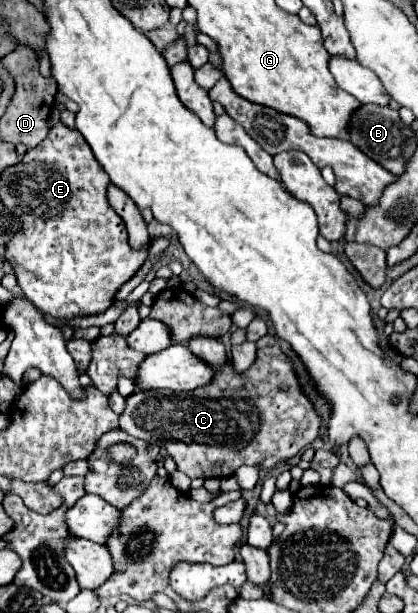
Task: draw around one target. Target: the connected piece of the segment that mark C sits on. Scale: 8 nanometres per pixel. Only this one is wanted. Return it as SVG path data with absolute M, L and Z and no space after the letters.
M267 346L257 350L257 360L247 372L235 372L227 362L225 368L215 372L215 380L209 386L195 388L189 392L161 392L147 390L135 392L127 398L127 408L121 414L121 430L129 436L155 442L167 450L175 460L177 470L189 478L227 478L239 466L263 466L275 468L279 462L293 458L297 452L305 450L319 434L321 416L317 414L313 402L303 392L293 364L283 354L279 346Z

